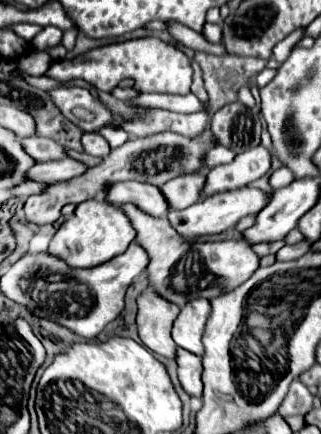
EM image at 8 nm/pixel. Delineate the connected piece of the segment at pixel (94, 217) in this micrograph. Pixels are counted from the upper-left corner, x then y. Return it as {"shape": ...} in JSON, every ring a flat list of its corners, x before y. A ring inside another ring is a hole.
{"shape":[[88,200,78,204,74,218,68,218,60,230,54,234,50,242,50,256,56,256,64,260,70,268,94,268,100,266,114,256,126,252,130,242,136,238,136,230,132,228,128,216,122,208,110,204,110,202,96,202]]}

